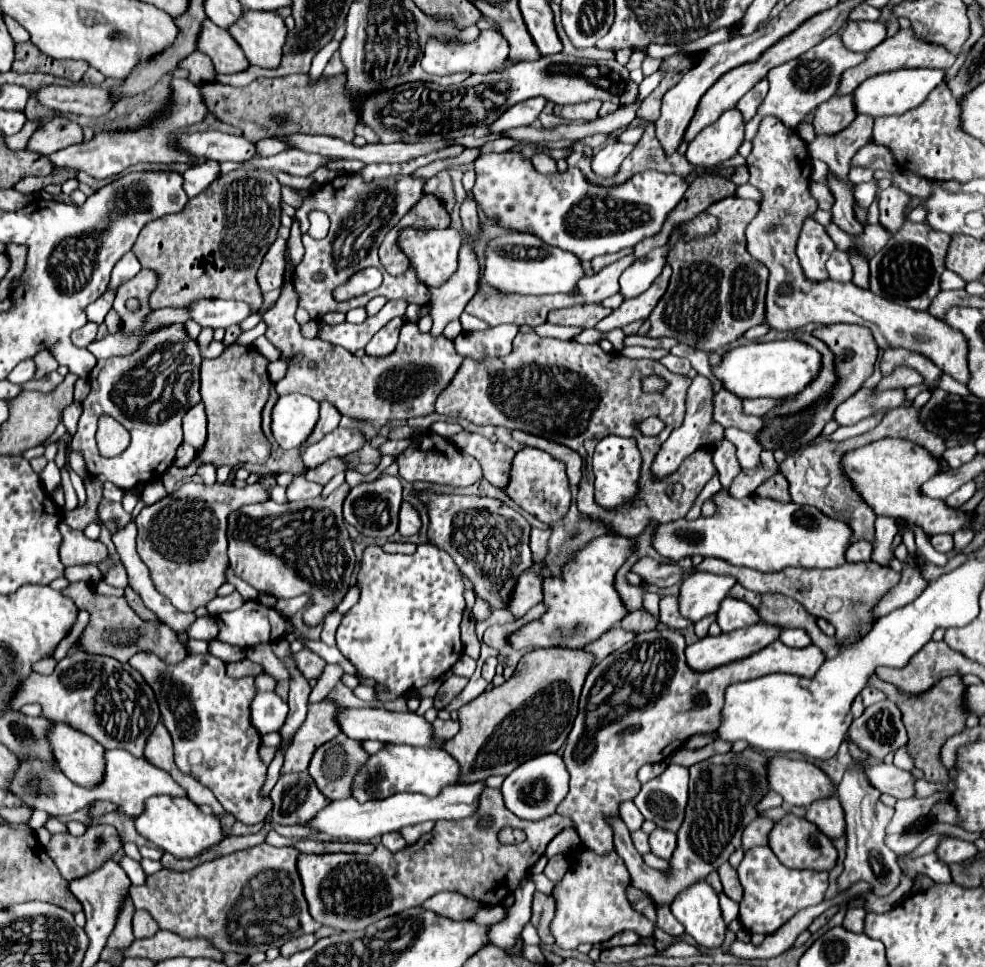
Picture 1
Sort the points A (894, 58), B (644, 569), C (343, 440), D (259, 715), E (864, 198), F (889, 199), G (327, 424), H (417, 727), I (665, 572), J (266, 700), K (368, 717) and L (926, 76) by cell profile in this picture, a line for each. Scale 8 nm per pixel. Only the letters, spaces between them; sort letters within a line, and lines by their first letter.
A
B I
C
D J
E
F
G
H K
L

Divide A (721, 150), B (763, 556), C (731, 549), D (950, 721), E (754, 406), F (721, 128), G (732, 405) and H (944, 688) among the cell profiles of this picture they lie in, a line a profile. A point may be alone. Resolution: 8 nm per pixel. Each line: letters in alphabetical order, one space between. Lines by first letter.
A F
B C
D H
E
G

